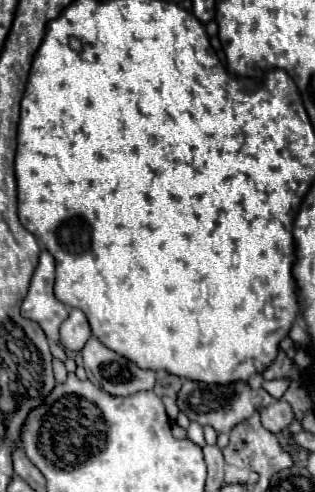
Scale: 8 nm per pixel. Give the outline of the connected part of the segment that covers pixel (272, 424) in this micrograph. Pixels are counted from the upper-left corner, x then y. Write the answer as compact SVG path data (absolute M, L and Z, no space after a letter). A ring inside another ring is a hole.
M275 400L273 404L261 408L259 412L261 412L261 424L265 426L265 430L275 434L283 432L295 418L291 406L285 400Z

